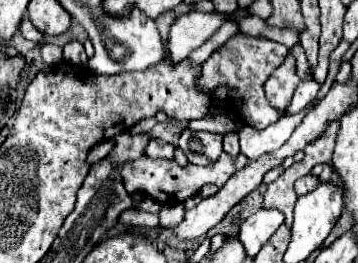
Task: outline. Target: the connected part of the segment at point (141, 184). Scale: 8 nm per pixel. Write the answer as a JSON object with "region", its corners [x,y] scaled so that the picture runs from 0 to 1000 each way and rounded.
{"region":[[[620,582],[615,605],[598,627],[581,635],[553,635],[553,627],[525,627],[525,635],[503,635],[492,612],[464,612],[464,605],[419,605],[419,597],[391,597],[374,605],[363,620],[341,627],[341,696],[352,711],[358,734],[402,734],[413,749],[425,749],[430,764],[441,764],[447,779],[458,772],[514,772],[520,757],[542,749],[575,696],[598,696],[609,711],[620,711],[665,643],[676,643],[693,620],[693,605],[670,582],[659,605],[648,605],[642,589]]]}

